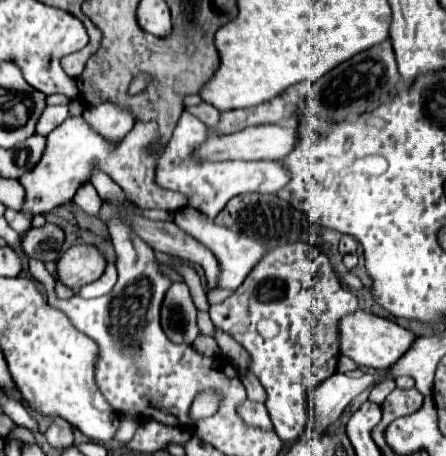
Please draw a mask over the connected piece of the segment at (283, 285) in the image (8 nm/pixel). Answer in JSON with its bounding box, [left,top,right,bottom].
[210,242,358,440]

